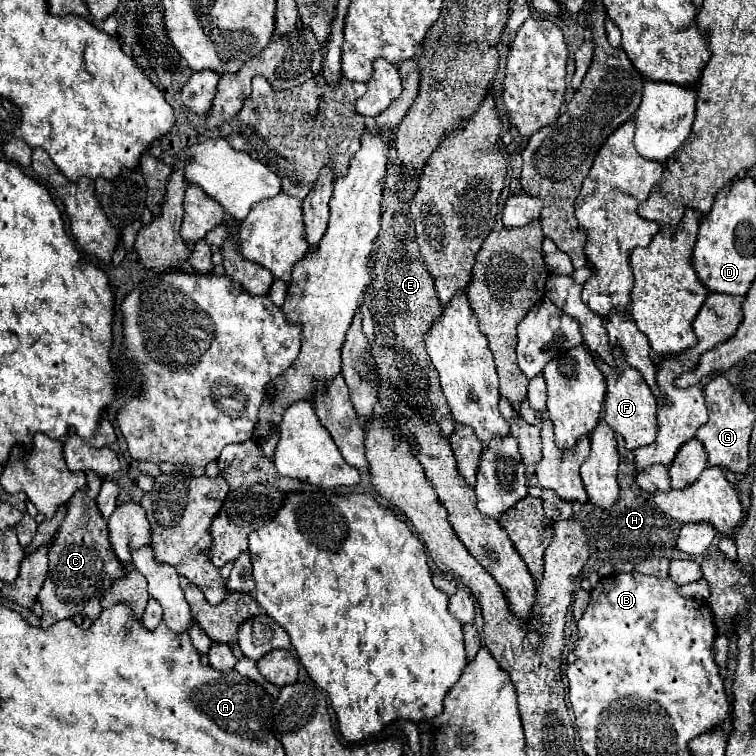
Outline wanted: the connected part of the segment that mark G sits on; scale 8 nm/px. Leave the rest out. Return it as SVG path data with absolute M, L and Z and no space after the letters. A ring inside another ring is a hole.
M718 375L706 383L704 397L710 419L696 431L696 439L704 445L708 453L708 465L724 467L732 473L744 473L748 469L748 441L754 425L754 413L746 405L744 397L728 383L724 375Z

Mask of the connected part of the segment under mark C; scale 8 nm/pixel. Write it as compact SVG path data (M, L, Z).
M88 473L86 477L88 493L76 491L72 495L68 501L68 513L52 541L52 547L48 549L48 575L38 593L38 603L44 611L40 627L44 629L60 619L72 619L74 615L86 615L90 621L96 621L102 611L98 605L102 595L114 585L116 579L128 573L128 569L120 569L120 561L116 561L116 555L112 553L106 519L96 505L102 479L98 479L94 473Z

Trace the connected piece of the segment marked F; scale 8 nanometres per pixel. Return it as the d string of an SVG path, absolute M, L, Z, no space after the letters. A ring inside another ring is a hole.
M596 357L598 369L606 379L606 397L604 397L604 415L602 419L612 427L614 433L626 439L626 449L632 451L642 445L650 445L656 439L656 397L628 363L620 363L618 367L610 367ZM638 379L638 381L636 381ZM612 391L612 393L610 393Z

